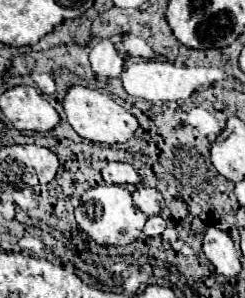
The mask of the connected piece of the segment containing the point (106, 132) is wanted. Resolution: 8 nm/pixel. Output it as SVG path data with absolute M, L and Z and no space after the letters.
M70 85L64 95L62 105L64 105L66 117L68 117L68 123L72 125L72 129L82 139L88 139L88 141L98 141L98 143L108 143L108 145L124 143L138 129L138 121L132 113L128 113L124 107L120 107L110 95L90 89L90 87Z

